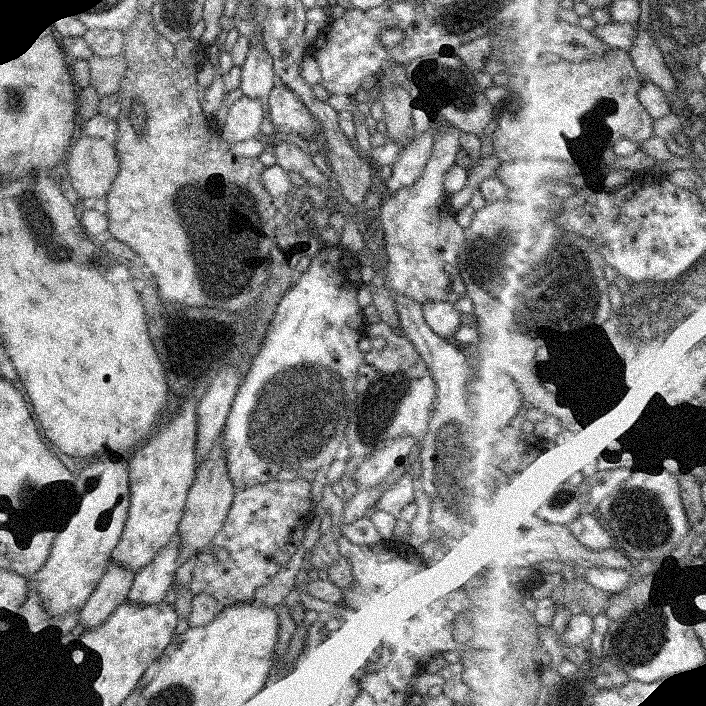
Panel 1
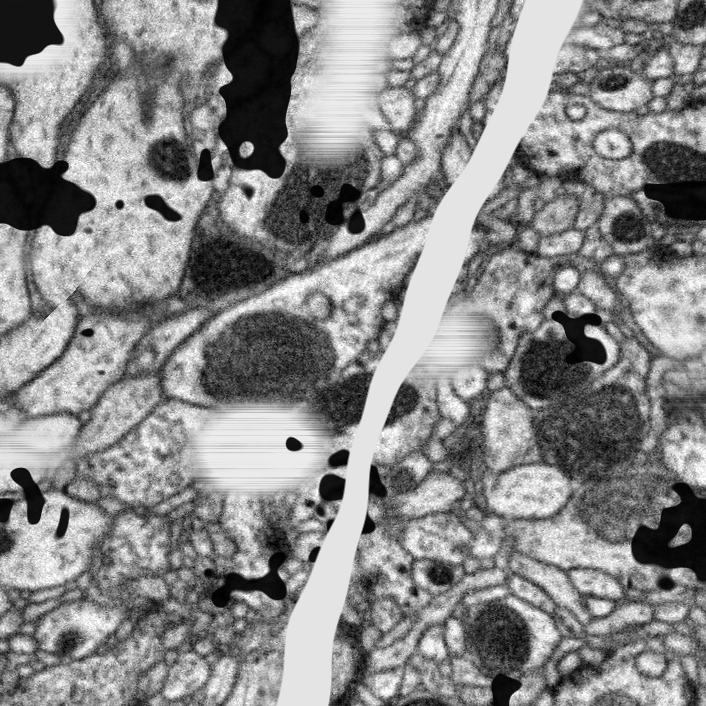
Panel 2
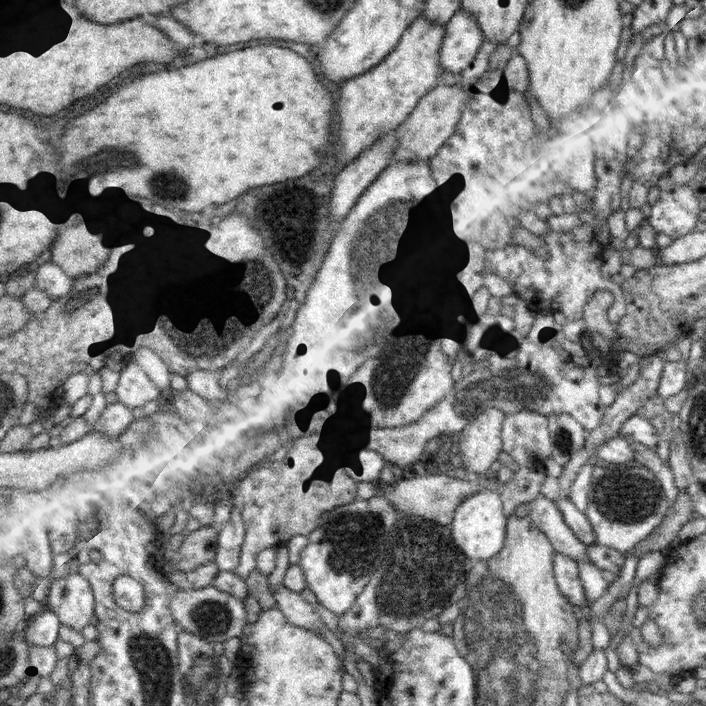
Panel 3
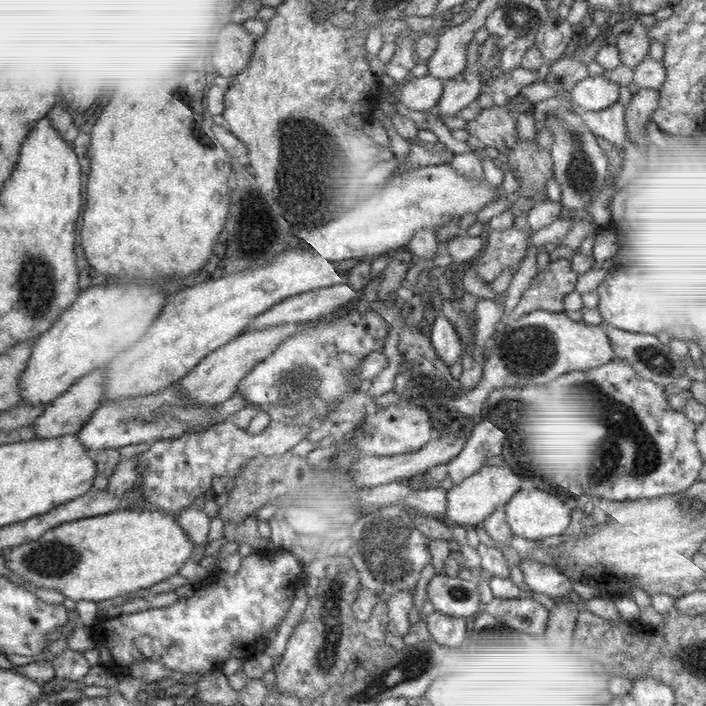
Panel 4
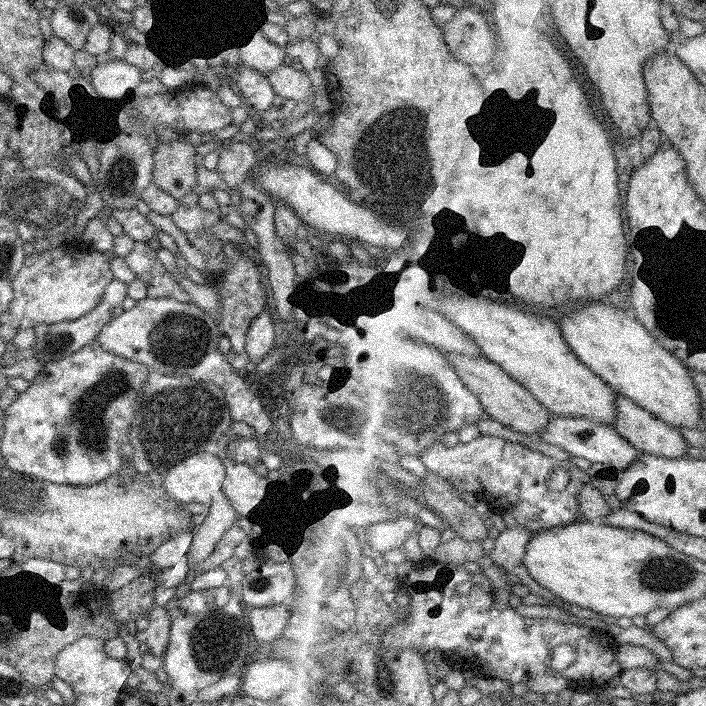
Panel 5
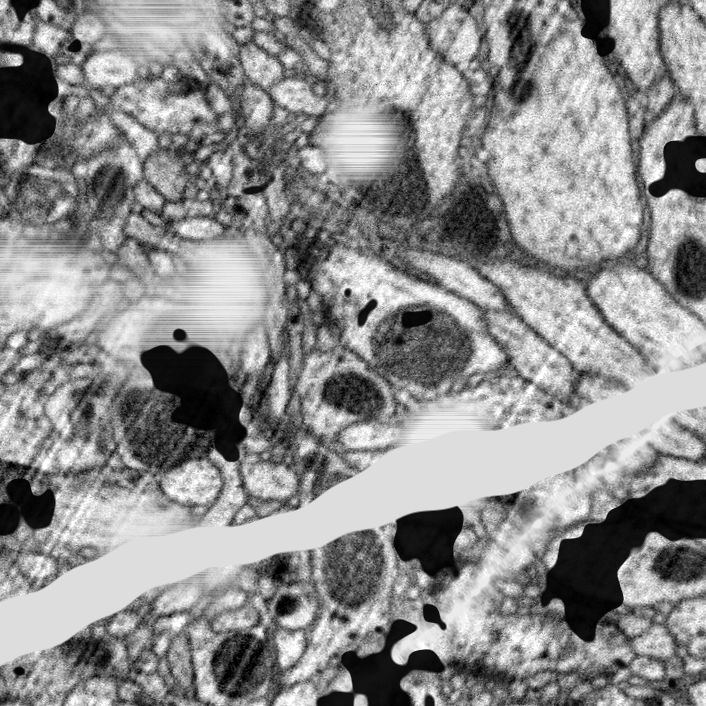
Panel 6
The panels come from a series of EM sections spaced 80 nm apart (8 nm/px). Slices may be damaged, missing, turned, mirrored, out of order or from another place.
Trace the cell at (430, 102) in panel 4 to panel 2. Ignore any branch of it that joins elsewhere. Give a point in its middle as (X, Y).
(397, 106)

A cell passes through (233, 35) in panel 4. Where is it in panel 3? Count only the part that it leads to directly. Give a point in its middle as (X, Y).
(84, 248)

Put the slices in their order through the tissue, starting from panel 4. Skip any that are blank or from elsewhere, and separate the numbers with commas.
4, 5, 6, 1, 3, 2

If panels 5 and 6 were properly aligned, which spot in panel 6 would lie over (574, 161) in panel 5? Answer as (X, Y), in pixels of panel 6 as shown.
(586, 105)

